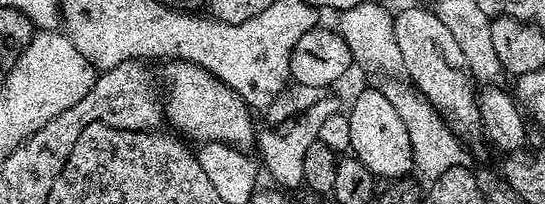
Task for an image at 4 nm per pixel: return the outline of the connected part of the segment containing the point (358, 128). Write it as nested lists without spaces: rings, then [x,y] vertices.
[[[380,88],[365,89],[353,101],[353,106],[348,106],[347,116],[349,126],[351,127],[351,143],[349,148],[352,156],[363,162],[373,173],[377,179],[396,179],[399,177],[410,176],[414,172],[412,147],[410,136],[407,133],[406,127],[403,125],[403,120],[399,119],[399,114],[391,107],[390,100]]]

